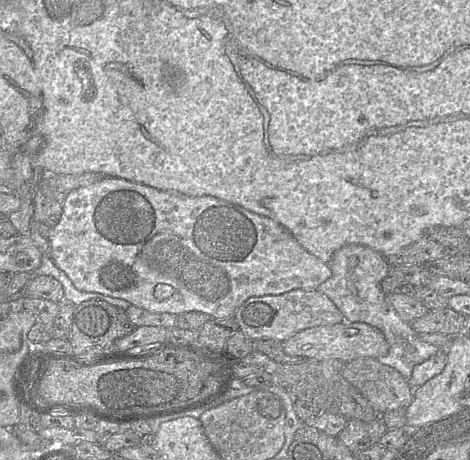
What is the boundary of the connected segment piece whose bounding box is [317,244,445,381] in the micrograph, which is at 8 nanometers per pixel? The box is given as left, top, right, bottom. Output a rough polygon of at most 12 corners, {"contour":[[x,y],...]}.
{"contour":[[368,246],[336,251],[317,290],[346,321],[383,332],[377,358],[408,381],[445,350],[421,340],[387,301],[392,265]]}

